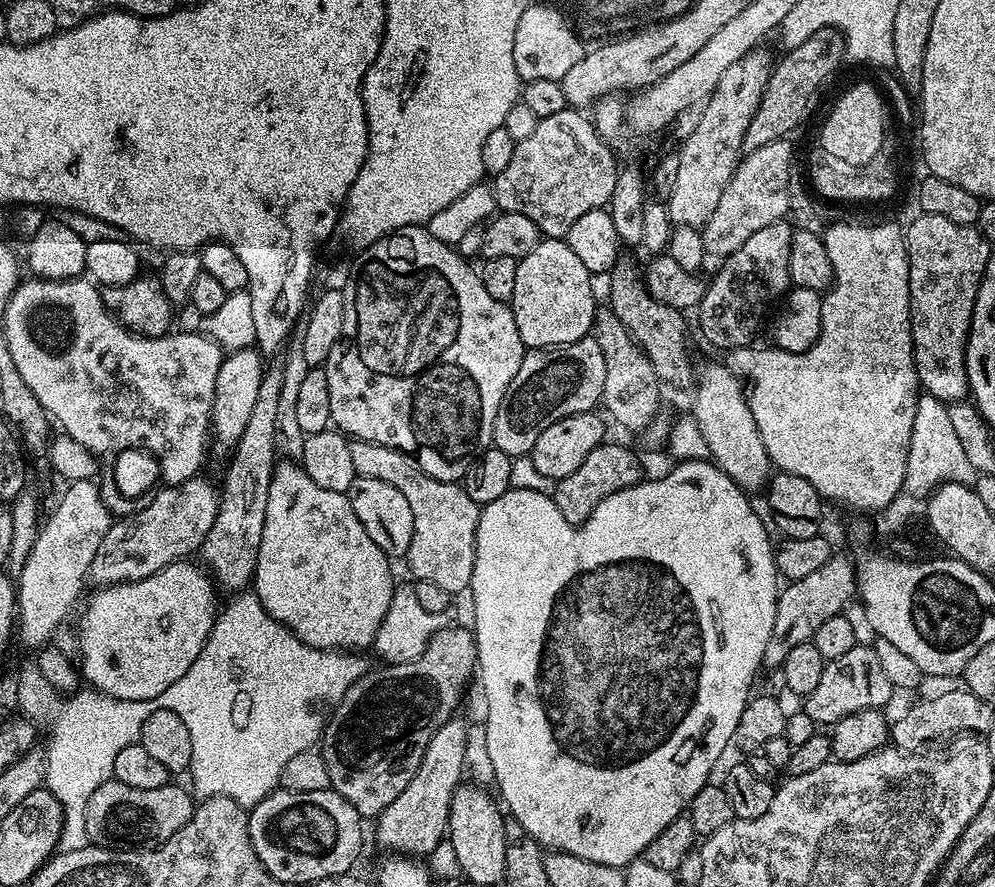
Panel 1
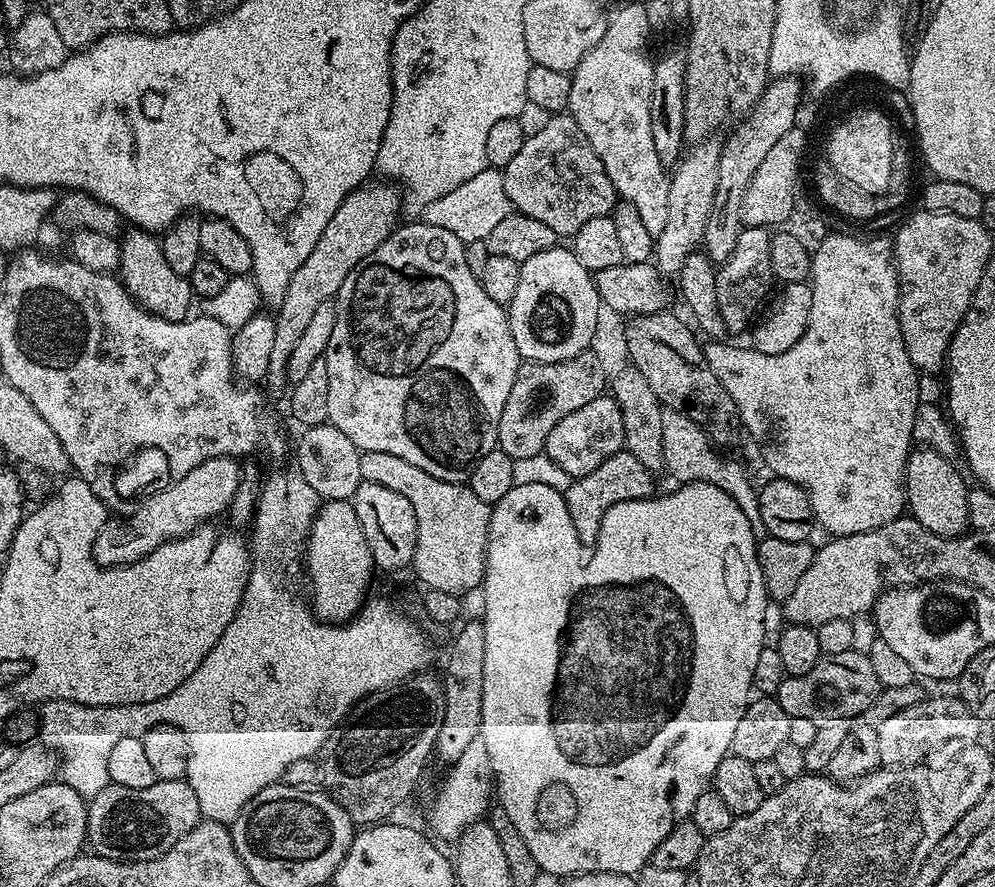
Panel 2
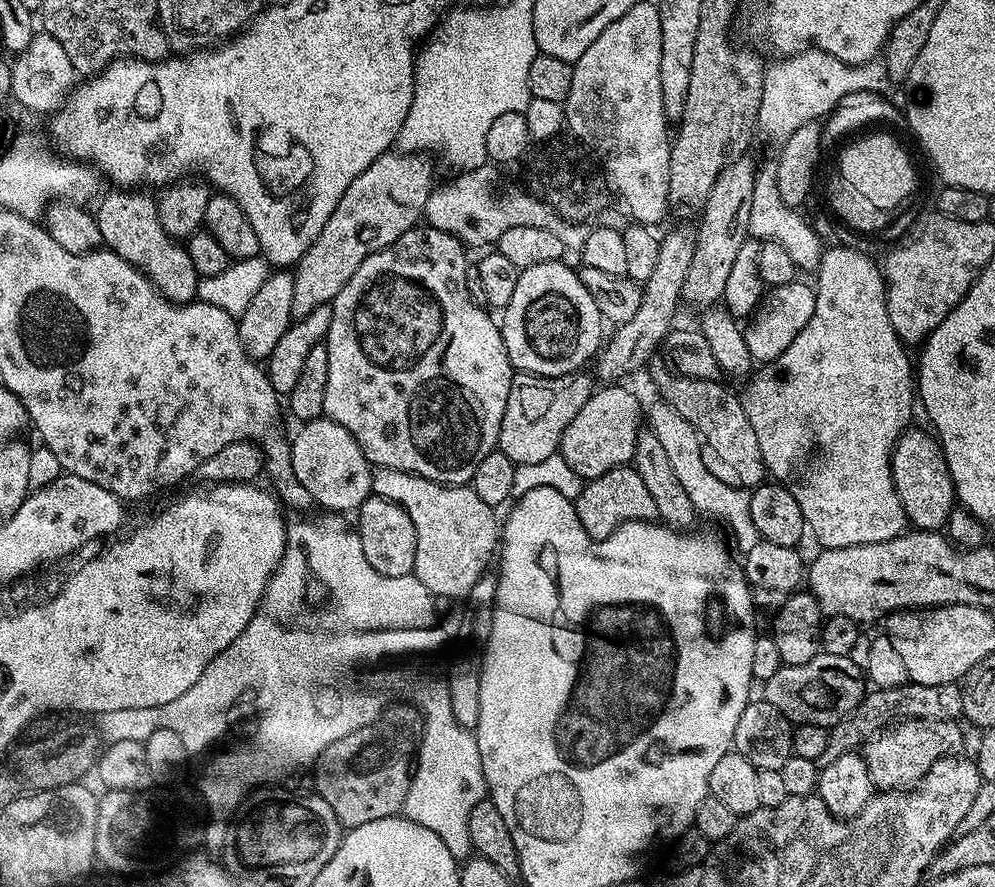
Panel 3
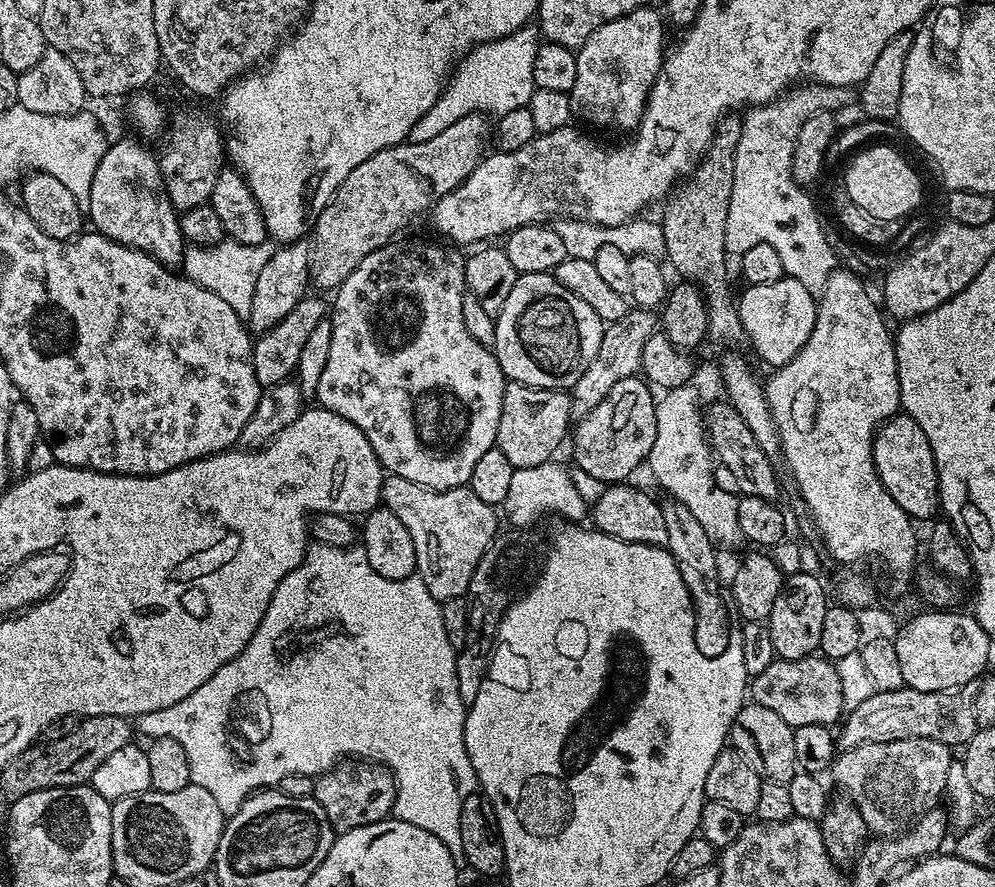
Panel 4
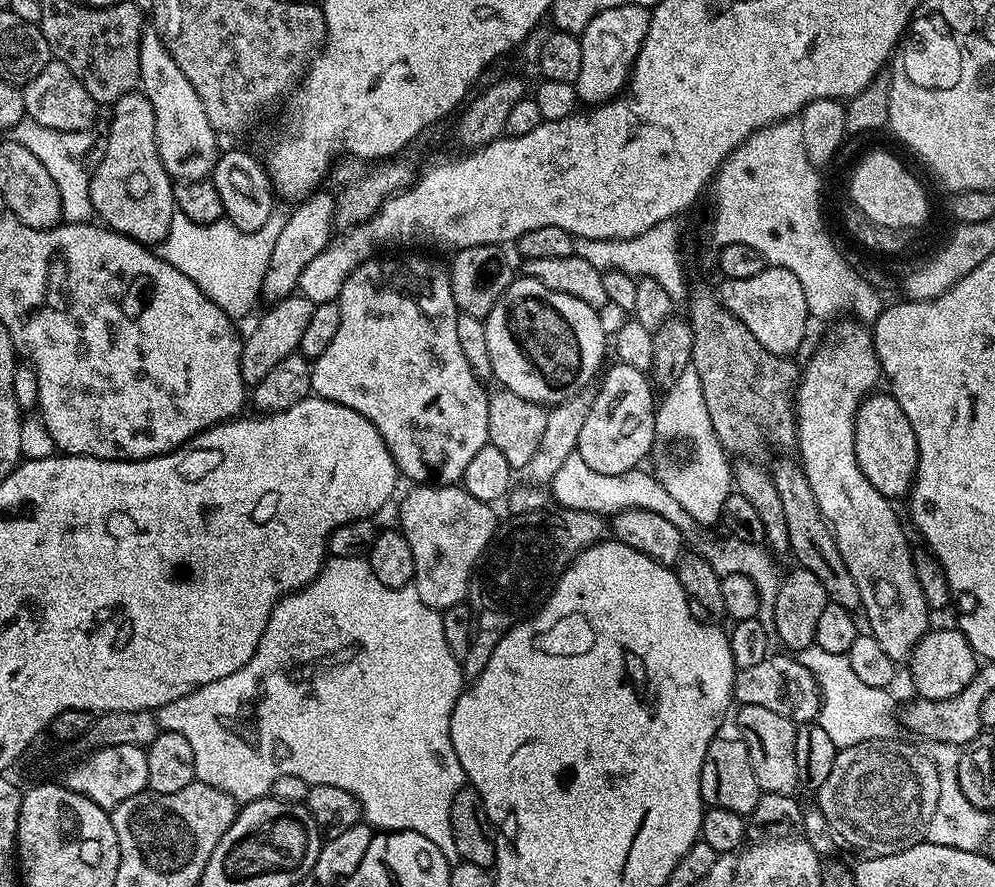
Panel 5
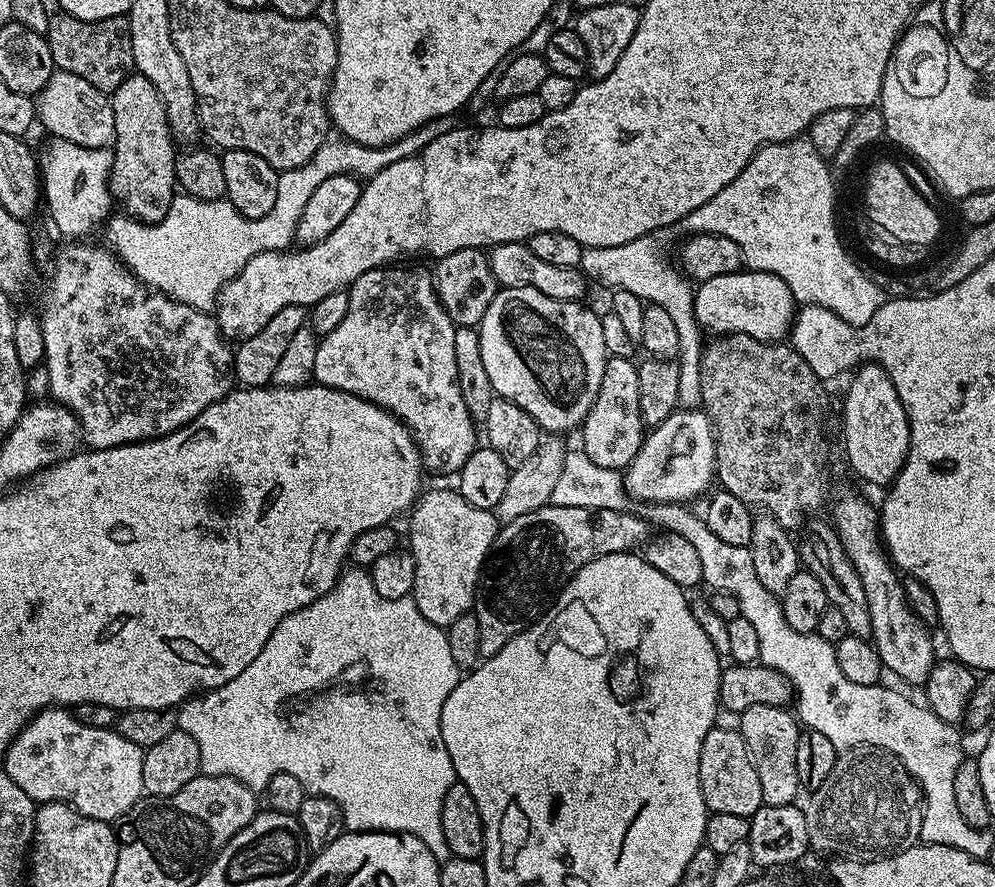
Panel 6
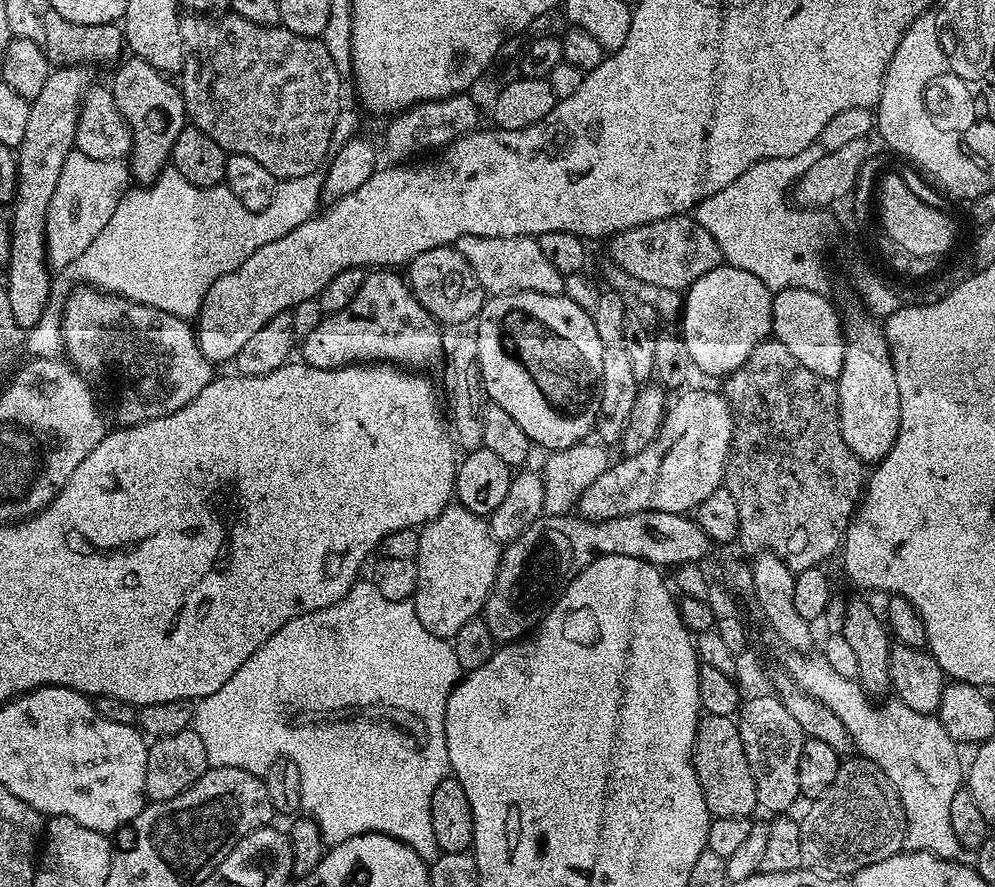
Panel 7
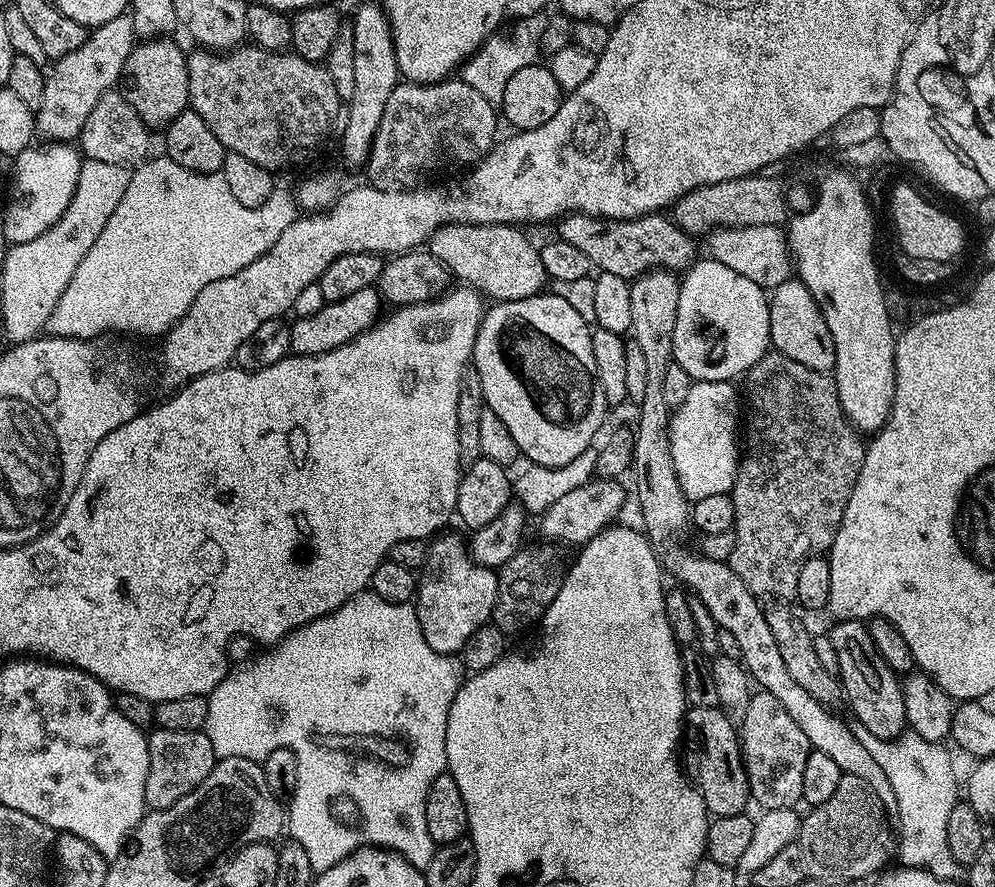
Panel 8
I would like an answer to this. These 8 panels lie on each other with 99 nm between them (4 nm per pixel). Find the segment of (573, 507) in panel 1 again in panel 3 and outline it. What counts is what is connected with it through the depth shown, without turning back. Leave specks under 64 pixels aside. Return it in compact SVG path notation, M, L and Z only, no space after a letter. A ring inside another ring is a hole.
M632 466L606 470L606 474L587 481L574 503L578 522L582 522L582 530L586 530L593 542L614 534L614 530L628 520L655 521L658 517L658 506L654 506L654 498L650 490L646 490L642 474L638 474Z

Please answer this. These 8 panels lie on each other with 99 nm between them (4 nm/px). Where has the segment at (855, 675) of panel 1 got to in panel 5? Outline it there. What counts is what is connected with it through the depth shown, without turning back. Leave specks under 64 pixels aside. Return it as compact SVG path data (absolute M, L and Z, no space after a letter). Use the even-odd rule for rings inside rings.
M769 654L762 662L754 666L739 669L736 681L732 687L732 695L737 705L766 706L766 710L774 710L774 714L782 714L782 718L790 718L797 725L815 721L820 714L820 687L802 666L802 662L795 655L776 656Z

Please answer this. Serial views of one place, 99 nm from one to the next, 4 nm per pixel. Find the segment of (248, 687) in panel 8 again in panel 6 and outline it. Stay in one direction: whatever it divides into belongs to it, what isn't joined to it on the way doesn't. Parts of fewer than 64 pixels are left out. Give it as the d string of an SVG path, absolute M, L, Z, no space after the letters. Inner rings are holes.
M352 566L347 570L341 571L340 576L336 579L336 585L332 587L326 594L322 594L322 598L318 598L314 602L310 602L310 606L302 606L302 610L294 610L294 614L290 614L286 618L282 618L282 622L278 622L278 630L274 630L274 634L270 634L270 638L266 638L266 646L262 646L258 658L254 658L254 662L250 662L250 666L246 666L246 670L242 670L242 674L238 674L238 678L230 678L230 682L226 682L226 686L218 686L212 691L203 694L193 695L184 701L178 708L178 728L179 731L190 734L190 738L194 738L194 742L198 742L198 754L200 755L200 770L205 776L236 776L244 774L240 772L264 772L263 774L271 774L273 772L289 772L294 774L294 778L298 778L298 782L302 782L305 793L309 796L324 796L327 800L332 801L340 808L340 812L344 816L344 826L349 832L394 832L397 834L405 834L409 832L412 836L417 836L422 843L428 847L430 855L436 859L437 865L444 864L453 857L450 846L446 846L446 834L442 834L442 802L446 798L446 790L450 790L452 784L457 783L456 771L454 770L454 762L450 762L450 750L446 750L446 742L442 742L442 730L440 723L442 722L442 706L446 702L446 698L450 694L450 690L454 690L454 686L460 680L462 669L454 662L454 657L450 655L450 642L445 629L440 628L434 622L430 622L427 618L422 618L422 610L418 610L418 606L412 601L411 596L403 596L402 598L382 598L382 594L378 594L378 590L374 590L374 582L371 575L363 567Z

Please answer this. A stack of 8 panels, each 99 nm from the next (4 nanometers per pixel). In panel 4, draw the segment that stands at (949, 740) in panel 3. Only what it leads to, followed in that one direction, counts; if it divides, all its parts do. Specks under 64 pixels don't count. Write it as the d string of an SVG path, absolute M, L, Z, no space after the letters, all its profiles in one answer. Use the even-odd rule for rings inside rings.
M910 738L898 742L870 742L862 746L843 749L832 761L830 776L842 787L848 788L847 799L855 804L866 822L869 833L876 838L898 836L907 832L929 808L937 803L939 796L945 795L948 786L950 766L954 762L953 749L942 742L926 738Z

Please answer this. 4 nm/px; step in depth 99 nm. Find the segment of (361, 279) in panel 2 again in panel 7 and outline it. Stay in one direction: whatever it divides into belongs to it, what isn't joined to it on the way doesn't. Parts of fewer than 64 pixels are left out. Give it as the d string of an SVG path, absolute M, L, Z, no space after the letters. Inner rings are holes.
M372 270L367 273L362 282L362 290L358 290L358 295L352 299L348 308L343 308L337 312L330 312L325 315L322 322L318 322L318 326L314 326L314 330L310 330L310 334L304 336L298 344L298 356L301 361L315 368L321 368L322 370L330 370L331 368L345 368L347 364L367 364L369 362L387 362L395 364L397 366L407 366L412 370L428 370L431 364L436 364L440 360L440 351L445 351L446 342L444 346L444 336L442 331L442 325L439 320L432 317L426 310L426 306L422 306L422 302L418 302L418 298L414 298L412 288L408 285L407 279L403 275L400 276L396 270Z

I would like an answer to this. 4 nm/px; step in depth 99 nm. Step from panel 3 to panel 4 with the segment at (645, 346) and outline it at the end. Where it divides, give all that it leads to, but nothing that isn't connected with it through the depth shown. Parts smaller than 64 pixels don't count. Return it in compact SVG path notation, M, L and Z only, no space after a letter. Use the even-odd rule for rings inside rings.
M633 307L621 320L613 320L605 327L598 354L594 354L594 362L586 366L582 378L578 378L570 390L573 421L579 422L586 414L590 414L590 410L594 410L594 406L598 406L598 402L602 402L602 398L606 398L606 394L610 394L610 390L622 382L622 378L630 378L640 372L640 351L646 338L650 338L657 328L657 313L638 307Z

